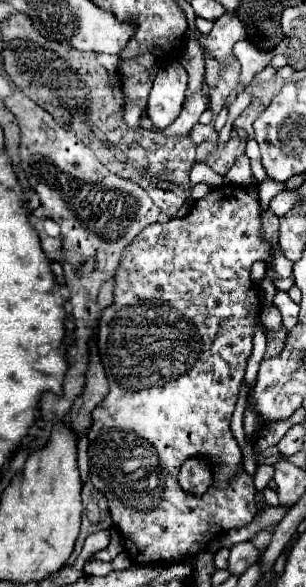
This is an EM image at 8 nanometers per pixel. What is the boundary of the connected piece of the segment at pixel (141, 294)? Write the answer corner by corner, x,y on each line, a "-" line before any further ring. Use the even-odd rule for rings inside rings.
224,184
218,188
212,188
204,198
196,200
190,208
190,212
184,218
170,218
166,224
152,224
142,230
134,238
132,244
126,246
126,252
120,260
120,268
116,272
116,288
114,288
114,302
104,310
100,318
100,328
98,328
98,352
110,382
110,392
108,396
94,408
92,412
92,426
88,430
90,438
90,480
96,490
100,490
110,508
110,516
114,526
120,530
120,534
126,538
124,550
130,554
130,560
134,564
154,564
154,562
170,562
178,554
194,554
204,548
204,544
210,538
222,536
224,532
232,528
242,528
246,526
254,514
256,514
256,500
254,500
254,480
244,472
240,466
242,462
242,452
238,442
234,440
230,432
230,418
238,400
238,390
244,378
246,362
252,352
252,334
254,334
254,324
260,320
262,312
262,294
260,288
250,280
250,268
256,260
268,260
268,248
264,240
260,238
260,200
258,200
258,184
254,186
234,186
234,184
-
196,454
206,454
214,456
214,460
222,460
222,468
218,468
218,480
214,482
214,488
202,496
190,496
188,492
182,492
178,488
178,468
182,460
196,456

